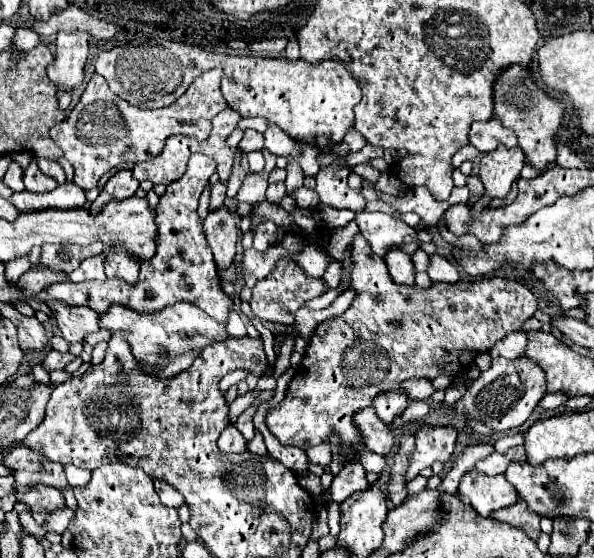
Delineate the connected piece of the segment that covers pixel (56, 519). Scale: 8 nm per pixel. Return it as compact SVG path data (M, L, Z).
M69 508L61 510L59 514L43 514L43 512L33 513L34 519L36 522L39 522L39 524L50 521L51 530L57 532L57 534L61 534L61 532L67 530L67 526L69 526L69 522L71 522L73 516L75 516L75 512L71 512Z

